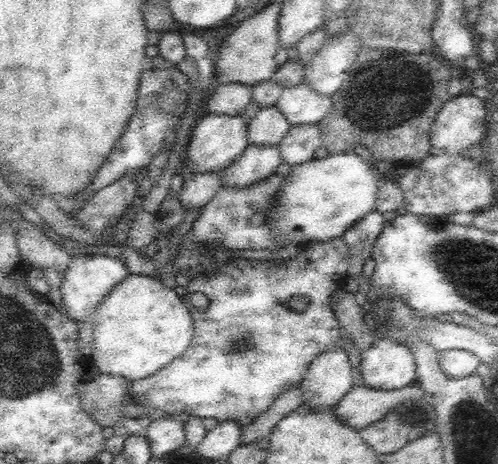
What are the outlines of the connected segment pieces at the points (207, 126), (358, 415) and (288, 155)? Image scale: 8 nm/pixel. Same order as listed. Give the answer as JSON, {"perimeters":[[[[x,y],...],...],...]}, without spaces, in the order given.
{"perimeters":[[[[208,113],[197,120],[187,144],[187,165],[194,173],[221,172],[248,146],[248,121],[242,115]]],[[[415,384],[402,390],[376,390],[360,385],[348,391],[332,409],[342,423],[360,430],[382,420],[398,404],[418,400],[422,392]]],[[[317,124],[292,125],[278,144],[282,162],[292,166],[308,162],[322,146],[322,135]]]]}

